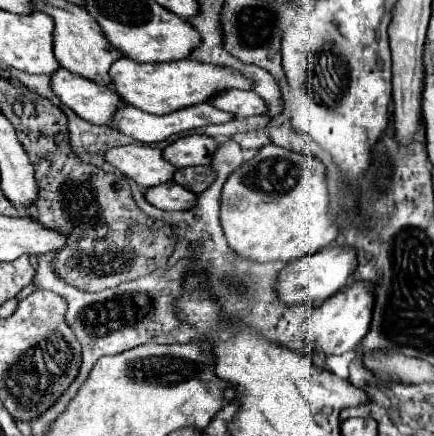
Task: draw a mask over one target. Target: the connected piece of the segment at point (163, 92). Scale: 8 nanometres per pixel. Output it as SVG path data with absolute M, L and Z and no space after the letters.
M121 57L111 65L109 77L111 77L109 85L121 97L121 101L155 115L163 115L189 105L203 103L209 97L213 97L213 91L217 93L231 87L251 89L249 79L245 79L241 73L217 65L197 63L191 59L169 61L169 63L135 63L129 61L127 57Z

